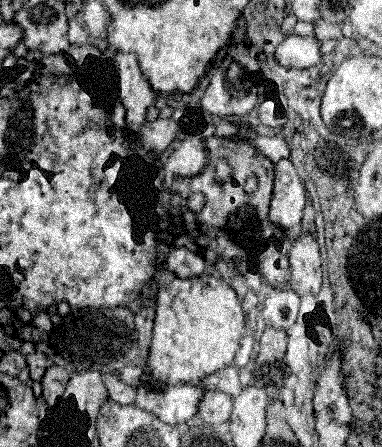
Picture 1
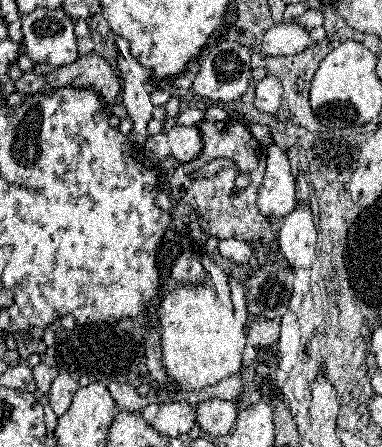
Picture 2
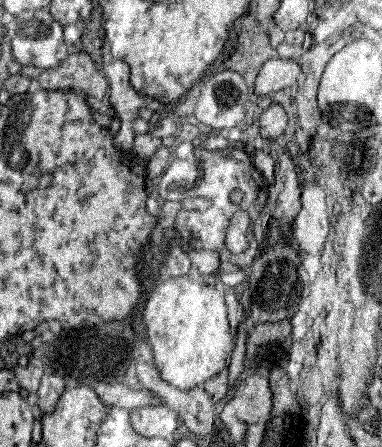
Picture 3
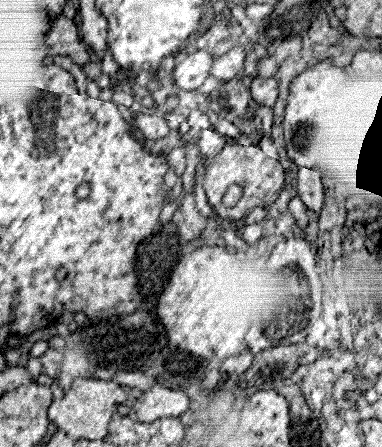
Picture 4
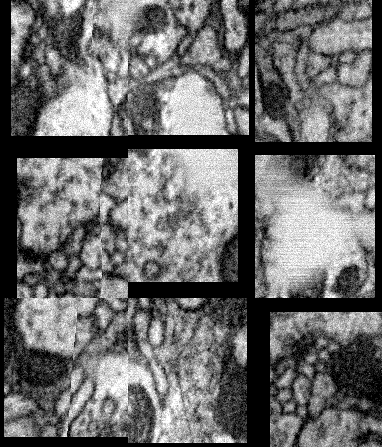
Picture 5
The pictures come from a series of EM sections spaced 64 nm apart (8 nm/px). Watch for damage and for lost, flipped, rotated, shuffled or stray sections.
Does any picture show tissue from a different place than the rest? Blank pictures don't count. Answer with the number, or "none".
none

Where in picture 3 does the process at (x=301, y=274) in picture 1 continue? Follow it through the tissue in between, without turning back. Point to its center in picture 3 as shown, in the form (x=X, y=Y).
(x=311, y=230)

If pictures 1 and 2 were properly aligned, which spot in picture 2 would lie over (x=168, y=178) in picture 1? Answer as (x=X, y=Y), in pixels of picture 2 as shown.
(x=175, y=192)

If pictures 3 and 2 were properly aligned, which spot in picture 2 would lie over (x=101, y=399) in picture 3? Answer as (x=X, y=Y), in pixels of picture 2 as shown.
(x=113, y=397)

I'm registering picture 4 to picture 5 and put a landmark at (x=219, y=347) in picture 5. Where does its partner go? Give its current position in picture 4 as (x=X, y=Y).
(x=374, y=229)

